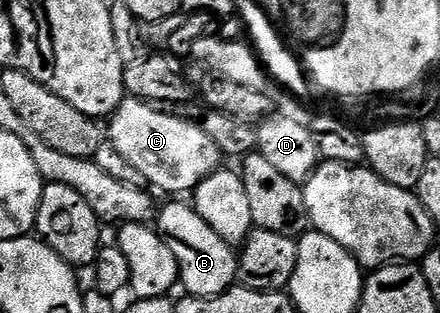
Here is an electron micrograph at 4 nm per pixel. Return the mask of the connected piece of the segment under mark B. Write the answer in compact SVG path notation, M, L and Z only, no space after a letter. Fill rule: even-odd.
M172 199L168 206L161 208L154 217L154 228L159 233L160 238L166 243L166 247L170 247L170 251L174 251L174 259L178 259L178 267L180 268L179 284L184 285L183 292L190 297L217 297L222 295L228 289L233 288L238 281L238 253L233 246L226 243L226 239L222 239L222 235L211 229L210 223L206 223L206 219L202 219L202 215L198 215L198 211L191 204L185 203L183 200Z

